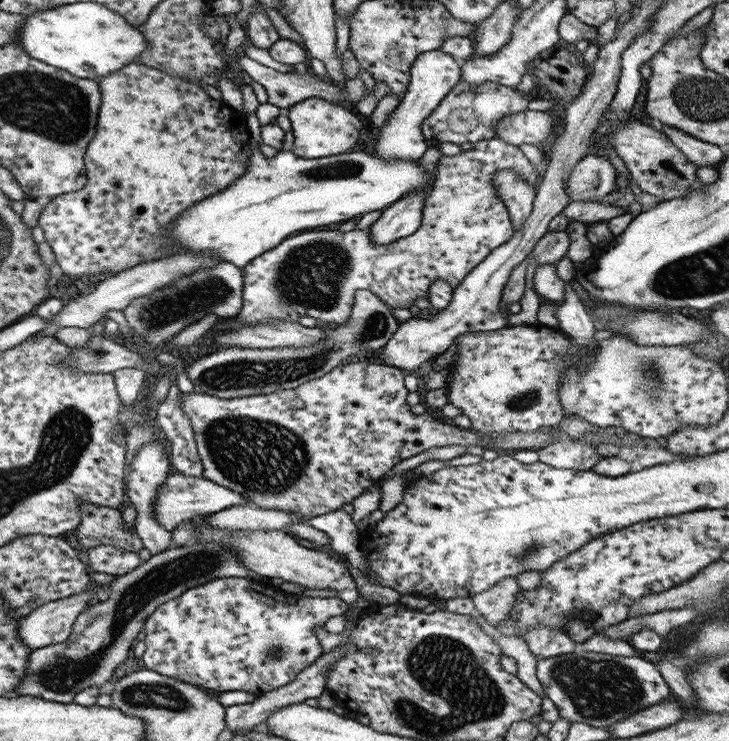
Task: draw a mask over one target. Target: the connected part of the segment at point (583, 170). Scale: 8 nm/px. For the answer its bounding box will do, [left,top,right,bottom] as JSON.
[565,155,616,201]

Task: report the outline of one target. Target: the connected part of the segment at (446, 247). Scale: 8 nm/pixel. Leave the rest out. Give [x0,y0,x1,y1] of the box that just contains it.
[235,136,537,325]

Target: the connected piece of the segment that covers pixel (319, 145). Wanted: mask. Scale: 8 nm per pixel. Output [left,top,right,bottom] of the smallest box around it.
[287,97,361,160]

